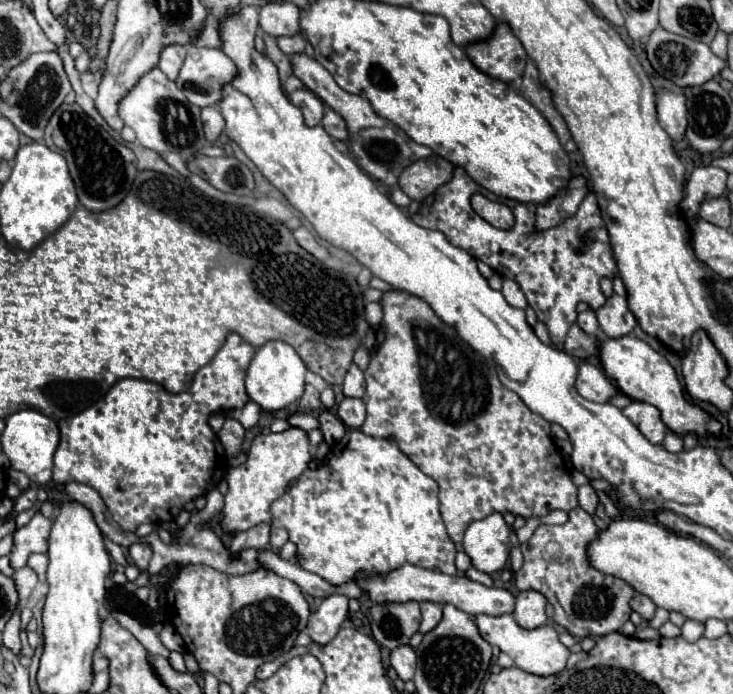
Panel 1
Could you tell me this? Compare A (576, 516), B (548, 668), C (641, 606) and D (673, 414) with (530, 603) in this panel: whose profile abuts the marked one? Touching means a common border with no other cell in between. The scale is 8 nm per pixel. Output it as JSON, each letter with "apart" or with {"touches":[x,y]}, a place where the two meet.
{"A":{"touches":[539,593]},"B":{"touches":[524,627]},"C":"apart","D":"apart"}

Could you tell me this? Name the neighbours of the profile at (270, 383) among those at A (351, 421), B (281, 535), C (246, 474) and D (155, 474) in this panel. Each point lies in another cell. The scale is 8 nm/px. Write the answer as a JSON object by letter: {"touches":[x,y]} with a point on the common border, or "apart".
{"A":"apart","B":"apart","C":"apart","D":{"touches":[246,375]}}

